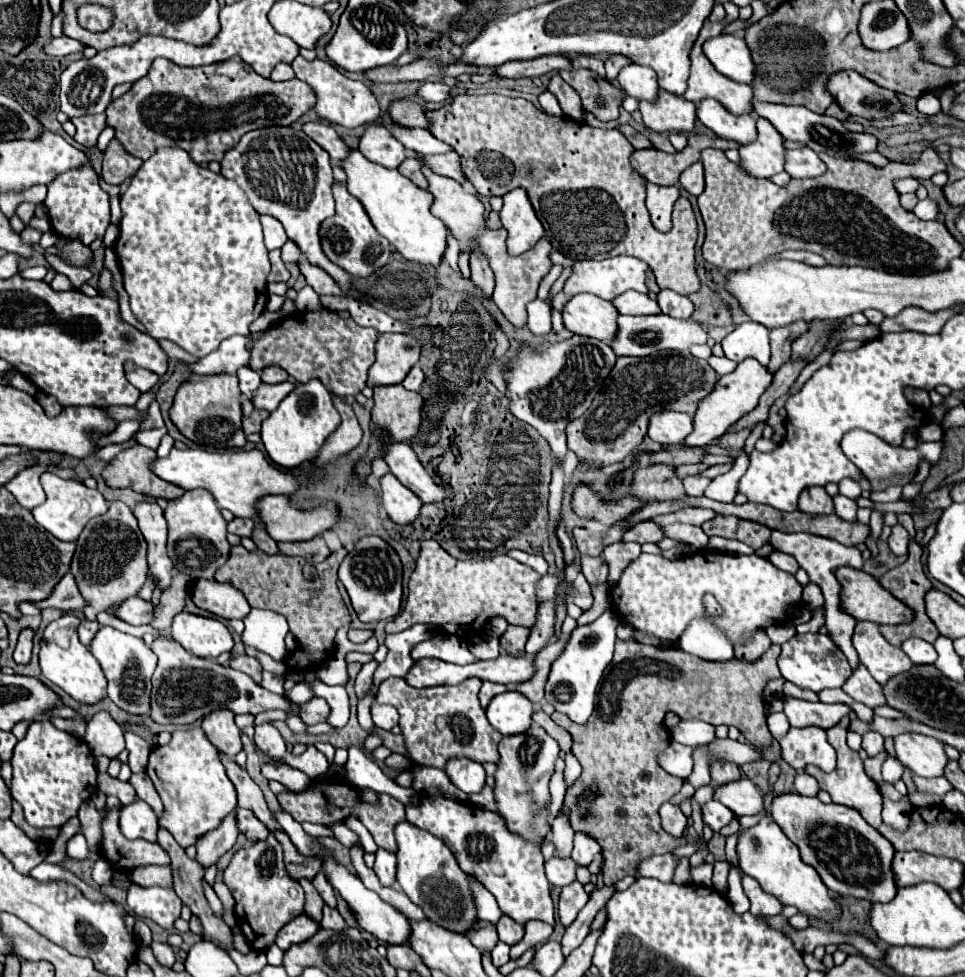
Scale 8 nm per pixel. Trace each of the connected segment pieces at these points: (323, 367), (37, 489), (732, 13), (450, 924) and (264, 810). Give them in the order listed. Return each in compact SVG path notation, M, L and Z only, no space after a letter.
M296 312L262 332L250 348L250 368L260 372L266 366L284 368L296 382L318 378L336 396L356 396L364 390L368 370L374 364L376 328L358 326L352 318L340 318L336 312Z
M44 462L38 466L26 468L24 472L20 472L14 480L10 480L6 484L6 490L10 490L14 494L14 498L18 500L18 504L22 508L32 510L46 500L46 494L44 494L42 484L40 484L40 474L46 472L50 466L52 466L52 462Z
M724 2L724 10L726 10L726 18L724 18L722 22L710 22L710 20L706 20L704 26L702 26L702 30L700 30L698 40L694 42L694 48L692 48L692 52L690 52L692 68L690 68L690 78L688 78L688 88L686 88L684 98L690 100L690 102L700 102L700 100L704 100L704 98L714 98L714 100L718 100L720 104L724 104L724 108L726 108L728 112L732 112L732 114L746 114L746 112L752 112L752 100L754 100L752 88L746 86L746 84L740 84L740 82L734 82L734 80L722 76L722 74L712 66L712 62L704 56L704 52L702 52L702 44L704 44L710 36L720 36L730 22L738 20L738 8L736 8L732 2Z
M400 822L396 826L398 842L398 886L402 892L424 910L426 918L448 932L466 936L478 922L478 910L474 896L470 892L470 876L460 870L450 848L426 830L410 826L410 822Z
M220 754L220 760L226 768L226 774L230 778L230 782L234 784L236 792L238 792L238 806L240 808L250 808L254 812L254 816L258 816L258 820L262 820L268 828L268 832L276 832L280 830L280 826L276 824L272 812L268 810L268 804L262 796L262 790L250 780L248 772L244 768L240 768L234 760L230 760L228 756Z

